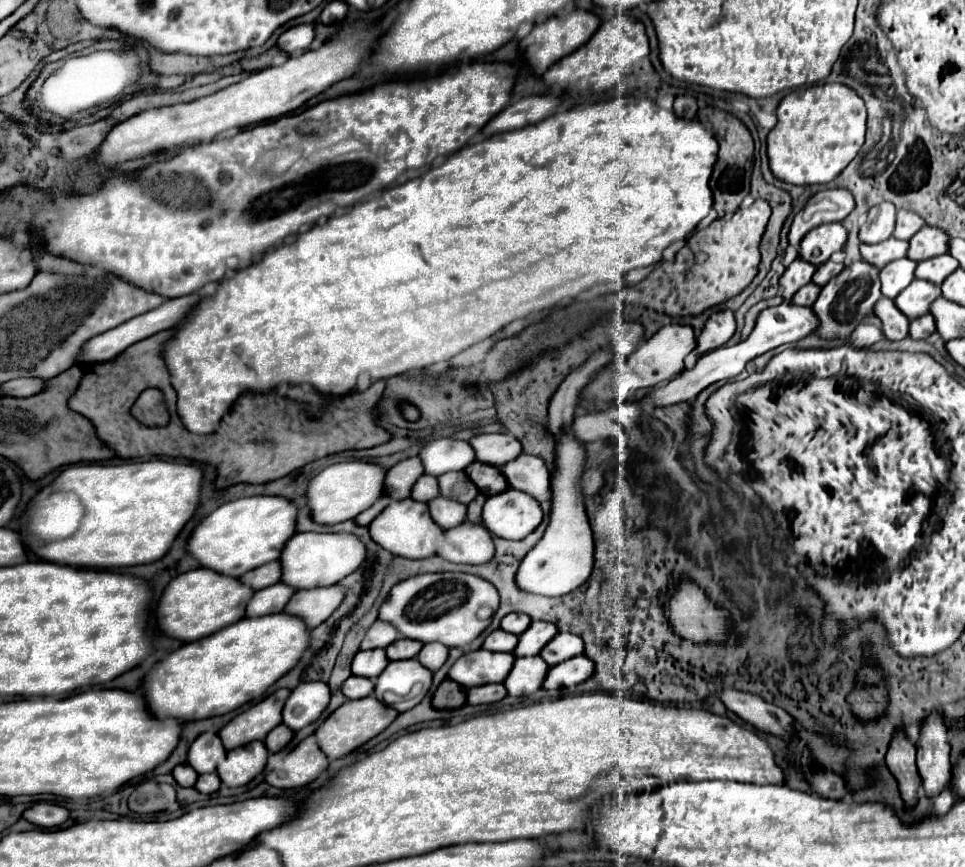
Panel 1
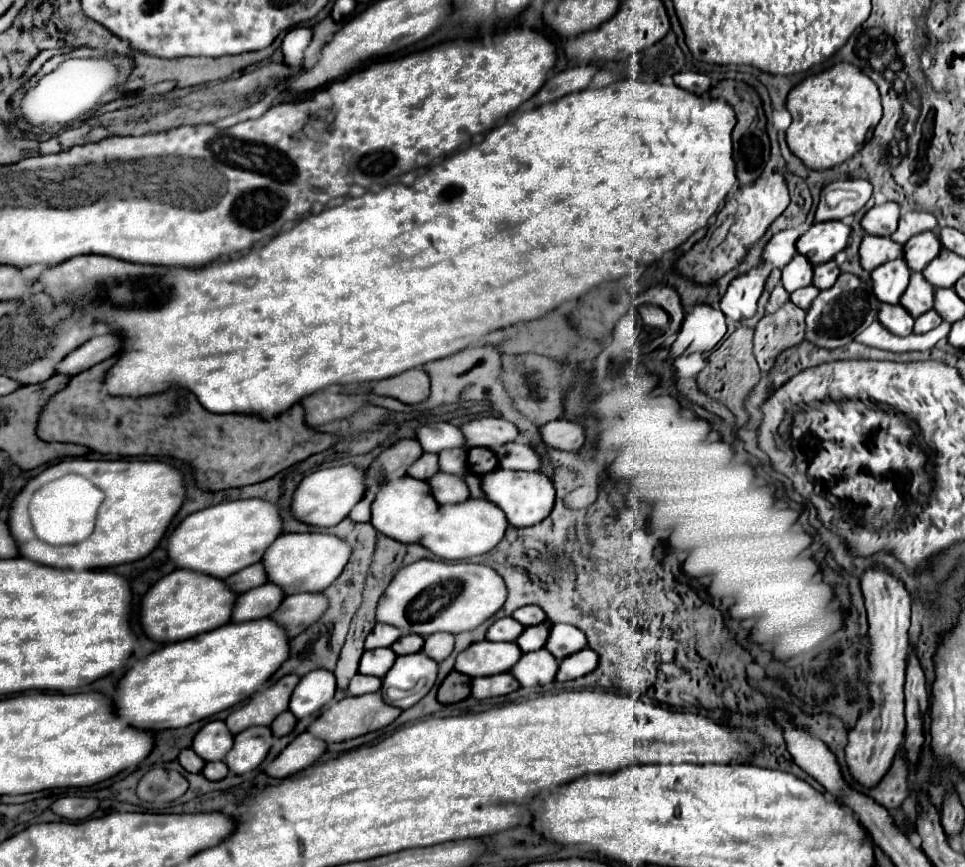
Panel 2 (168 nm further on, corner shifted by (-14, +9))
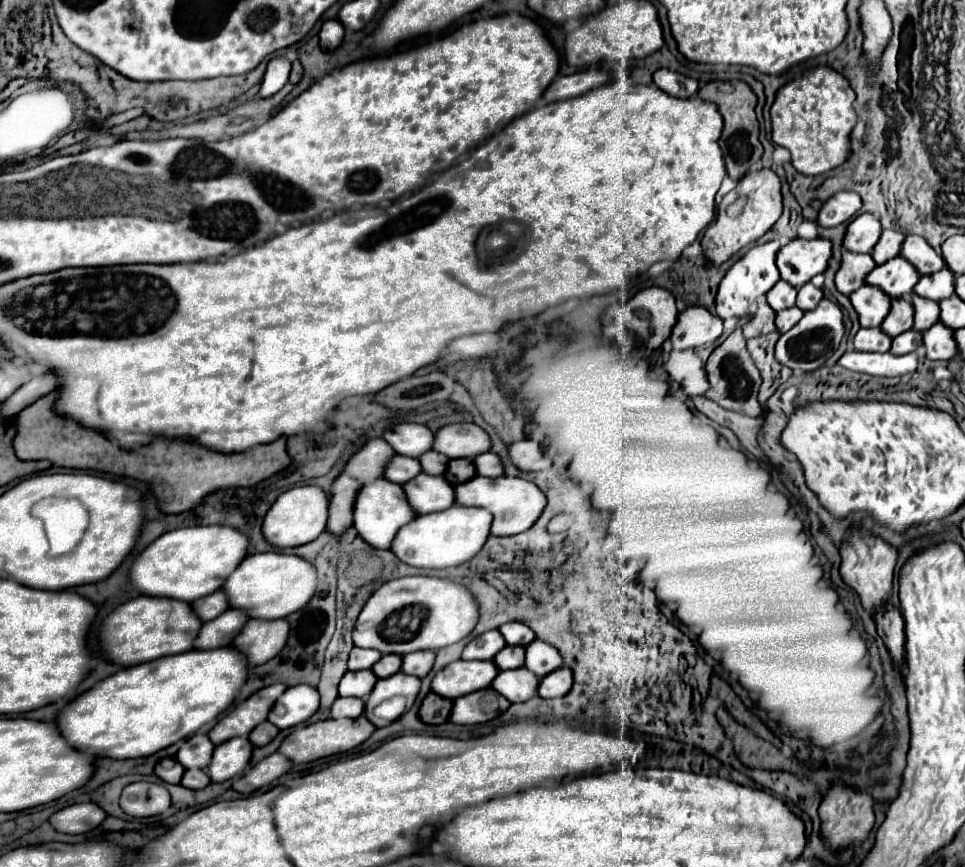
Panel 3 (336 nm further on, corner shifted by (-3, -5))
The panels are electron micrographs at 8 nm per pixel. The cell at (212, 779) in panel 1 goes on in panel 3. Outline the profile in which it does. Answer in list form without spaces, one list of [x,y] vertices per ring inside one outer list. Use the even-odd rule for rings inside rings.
[[[186,770],[180,784],[190,788],[190,790],[202,790],[202,788],[206,788],[210,784],[210,778],[208,778],[208,774],[204,770]]]

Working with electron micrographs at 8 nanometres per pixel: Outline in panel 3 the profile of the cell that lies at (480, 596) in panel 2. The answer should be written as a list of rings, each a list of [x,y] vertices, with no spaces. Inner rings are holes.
[[[406,576],[384,582],[368,598],[354,628],[354,644],[400,656],[416,650],[438,650],[466,638],[478,618],[478,602],[466,586],[446,578]]]

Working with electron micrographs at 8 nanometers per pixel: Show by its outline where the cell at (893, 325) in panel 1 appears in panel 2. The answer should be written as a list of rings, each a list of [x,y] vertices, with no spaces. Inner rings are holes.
[[[881,304],[877,320],[895,336],[909,336],[913,332],[913,318],[903,306],[891,306],[891,304]]]

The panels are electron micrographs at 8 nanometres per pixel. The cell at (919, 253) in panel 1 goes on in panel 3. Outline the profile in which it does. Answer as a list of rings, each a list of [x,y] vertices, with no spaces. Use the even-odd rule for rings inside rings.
[[[896,256],[892,260],[876,266],[876,270],[872,270],[872,274],[868,274],[866,284],[876,284],[882,290],[886,290],[886,294],[890,294],[892,298],[900,298],[900,296],[912,292],[918,278],[920,278],[918,270],[906,258]]]

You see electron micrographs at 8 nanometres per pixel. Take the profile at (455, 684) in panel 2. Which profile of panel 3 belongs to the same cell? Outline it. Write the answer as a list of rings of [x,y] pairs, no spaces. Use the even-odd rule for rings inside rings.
[[[430,692],[422,706],[420,706],[420,720],[426,722],[426,724],[442,724],[450,718],[450,712],[452,712],[452,706],[454,706],[454,700],[450,698],[442,698],[434,692]]]

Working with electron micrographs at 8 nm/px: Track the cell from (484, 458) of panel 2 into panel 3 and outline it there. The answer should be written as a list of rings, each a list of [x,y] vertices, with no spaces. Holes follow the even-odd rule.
[[[466,458],[450,460],[448,470],[446,470],[444,476],[452,486],[458,486],[458,484],[464,484],[464,482],[472,480],[476,476],[476,468],[474,468],[472,460],[466,460]]]

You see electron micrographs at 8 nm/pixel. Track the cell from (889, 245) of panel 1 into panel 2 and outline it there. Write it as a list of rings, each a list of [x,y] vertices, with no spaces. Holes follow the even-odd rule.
[[[867,234],[859,246],[859,260],[861,260],[861,268],[867,272],[873,272],[879,264],[885,264],[887,260],[895,260],[901,258],[903,246],[893,242],[891,238],[883,238],[883,236],[871,236]]]

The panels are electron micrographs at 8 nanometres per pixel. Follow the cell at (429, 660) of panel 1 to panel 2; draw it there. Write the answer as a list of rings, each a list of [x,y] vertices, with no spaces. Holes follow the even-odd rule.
[[[439,632],[439,634],[431,634],[425,638],[423,650],[427,656],[431,656],[437,662],[443,662],[451,652],[453,652],[453,644],[455,644],[455,636],[447,634],[447,632]]]

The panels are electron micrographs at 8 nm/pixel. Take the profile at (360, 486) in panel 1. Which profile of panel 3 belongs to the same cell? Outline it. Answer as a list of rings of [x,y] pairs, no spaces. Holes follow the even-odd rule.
[[[294,486],[278,496],[278,500],[268,510],[262,532],[264,538],[278,546],[278,548],[290,548],[290,546],[302,546],[312,540],[316,540],[324,530],[328,522],[328,510],[330,510],[330,498],[328,494],[318,486]]]

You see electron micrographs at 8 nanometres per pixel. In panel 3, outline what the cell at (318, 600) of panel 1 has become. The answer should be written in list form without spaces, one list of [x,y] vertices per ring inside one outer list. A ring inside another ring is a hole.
[[[250,620],[244,630],[234,638],[234,646],[248,656],[250,666],[266,664],[284,646],[290,634],[288,620]]]

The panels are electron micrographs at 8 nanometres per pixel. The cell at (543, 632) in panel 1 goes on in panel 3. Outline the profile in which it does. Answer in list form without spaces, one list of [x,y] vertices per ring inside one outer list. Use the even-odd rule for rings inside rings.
[[[506,646],[494,656],[494,662],[500,670],[522,668],[524,666],[524,654],[526,654],[526,650],[522,646]]]

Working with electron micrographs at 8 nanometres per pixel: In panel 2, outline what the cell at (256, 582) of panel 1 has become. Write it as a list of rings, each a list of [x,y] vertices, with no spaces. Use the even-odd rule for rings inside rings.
[[[253,564],[243,568],[241,572],[237,572],[235,576],[225,578],[225,584],[235,592],[235,594],[243,594],[251,588],[257,588],[261,584],[267,584],[267,574],[265,568],[261,564]]]

